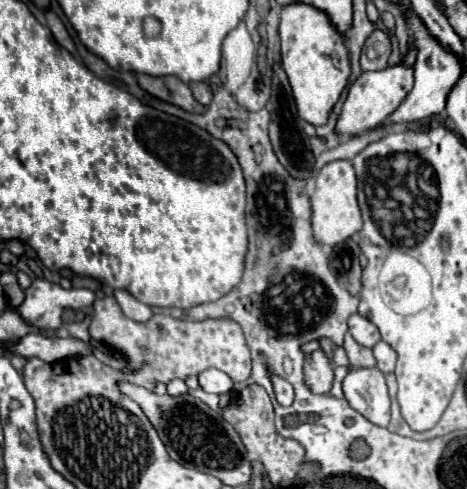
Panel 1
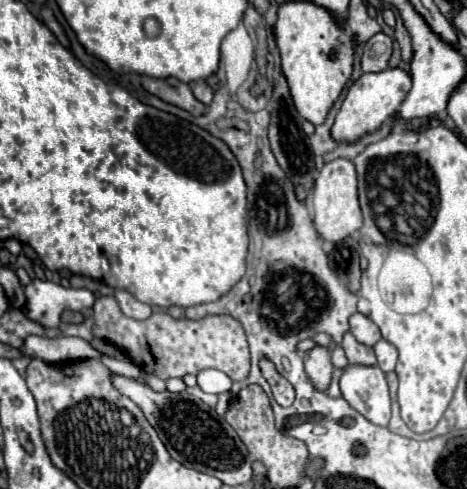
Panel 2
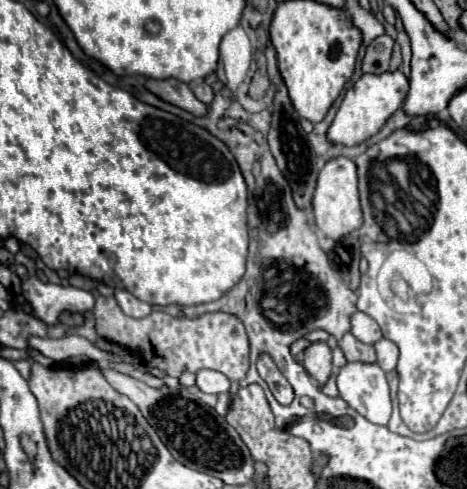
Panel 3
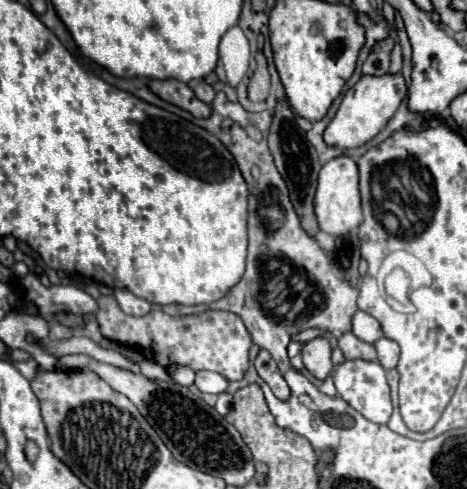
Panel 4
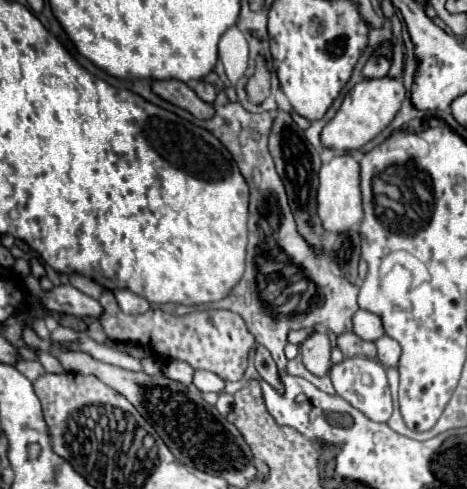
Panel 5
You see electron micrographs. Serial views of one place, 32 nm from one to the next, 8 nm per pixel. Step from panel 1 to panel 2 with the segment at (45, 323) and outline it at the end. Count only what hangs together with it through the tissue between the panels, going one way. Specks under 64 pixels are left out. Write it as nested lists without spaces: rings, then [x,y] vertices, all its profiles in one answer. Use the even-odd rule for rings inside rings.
[[[34,278],[26,288],[24,314],[44,328],[58,328],[64,310],[92,308],[95,296],[84,288],[62,288],[60,284]]]

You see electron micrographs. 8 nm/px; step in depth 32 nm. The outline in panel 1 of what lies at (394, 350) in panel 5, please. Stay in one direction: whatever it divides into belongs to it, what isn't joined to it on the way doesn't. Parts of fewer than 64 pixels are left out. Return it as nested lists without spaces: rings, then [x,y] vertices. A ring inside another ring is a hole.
[[[378,342],[378,344],[372,348],[372,352],[374,352],[374,358],[376,358],[376,362],[378,362],[378,370],[380,370],[380,372],[388,374],[388,372],[394,370],[394,364],[396,364],[396,352],[394,352],[388,344]]]

